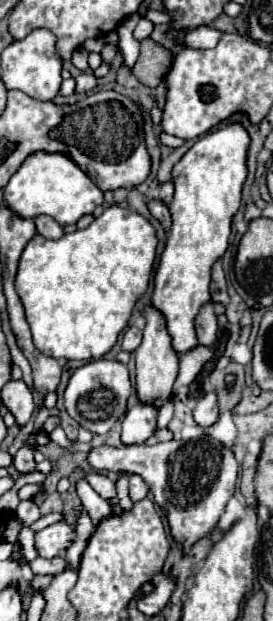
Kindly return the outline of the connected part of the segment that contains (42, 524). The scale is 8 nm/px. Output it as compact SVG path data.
M54 512L54 514L48 514L48 516L42 516L38 522L34 522L32 524L32 530L42 530L42 528L46 528L48 524L52 524L52 522L58 522L58 520L62 520L64 518L64 512Z

